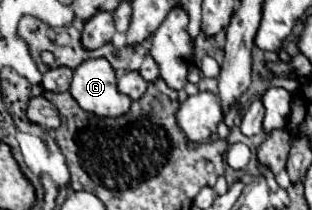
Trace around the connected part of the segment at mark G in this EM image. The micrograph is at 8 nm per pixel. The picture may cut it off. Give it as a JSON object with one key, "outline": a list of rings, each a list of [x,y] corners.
{"outline":[[[103,57],[85,59],[75,71],[69,93],[85,109],[99,117],[119,117],[129,111],[131,99],[119,93],[111,63]]]}

